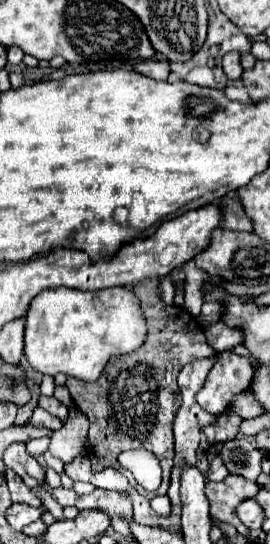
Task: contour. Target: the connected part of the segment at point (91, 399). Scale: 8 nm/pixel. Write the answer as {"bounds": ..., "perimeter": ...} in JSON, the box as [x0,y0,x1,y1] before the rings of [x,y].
{"bounds":[67,279,215,495],"perimeter":[[[143,279],[133,285],[133,293],[141,301],[143,317],[147,319],[145,343],[127,355],[111,359],[95,383],[67,379],[75,405],[87,415],[89,427],[89,455],[93,459],[93,473],[113,465],[113,457],[127,449],[151,451],[163,469],[163,483],[159,495],[169,489],[169,475],[173,469],[173,417],[181,405],[181,391],[177,385],[179,371],[199,359],[209,359],[215,351],[207,345],[205,335],[195,317],[185,307],[167,307],[157,297],[157,279]]]}

